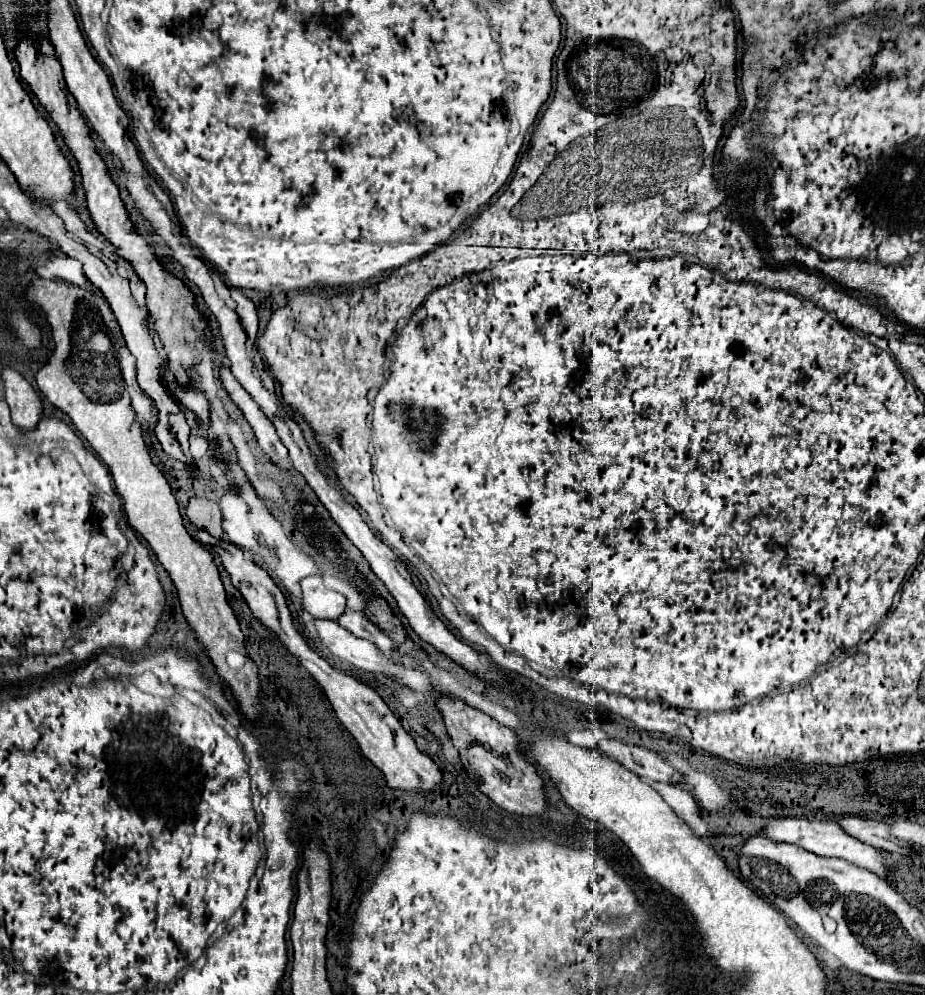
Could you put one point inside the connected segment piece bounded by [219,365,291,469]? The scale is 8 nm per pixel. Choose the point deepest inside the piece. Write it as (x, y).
(264, 431)

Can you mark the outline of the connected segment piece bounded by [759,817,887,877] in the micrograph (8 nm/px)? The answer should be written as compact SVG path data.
M771 817L771 819L765 819L765 827L761 827L759 833L771 841L793 843L797 847L803 847L805 851L811 851L811 853L817 853L823 857L841 857L841 859L845 859L857 867L863 867L863 869L877 873L879 877L885 877L885 873L887 873L883 857L877 853L875 847L865 845L865 843L849 837L839 825L835 825L831 821L819 821L819 819L809 821L807 817Z

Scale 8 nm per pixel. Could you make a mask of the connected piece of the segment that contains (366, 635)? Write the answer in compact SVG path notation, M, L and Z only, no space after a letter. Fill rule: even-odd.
M347 609L337 619L337 623L341 627L345 627L347 631L351 631L355 637L361 637L361 639L367 639L367 641L375 643L383 653L391 653L391 649L395 647L395 643L377 625L373 625L367 617L363 617L361 613L355 613L355 611Z

